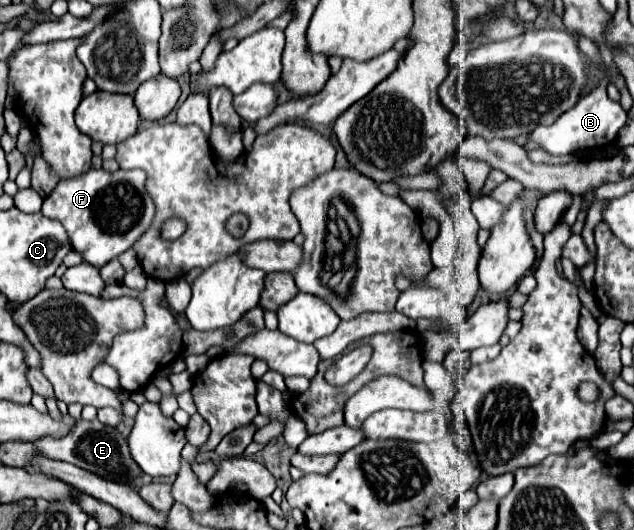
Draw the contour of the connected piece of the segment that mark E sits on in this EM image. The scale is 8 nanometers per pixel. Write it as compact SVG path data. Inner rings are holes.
M77 420L71 426L71 432L67 432L67 436L59 436L59 438L49 436L47 440L39 440L39 444L35 444L35 448L41 456L47 456L51 460L65 460L65 462L75 464L83 470L89 470L101 478L117 480L123 484L131 484L141 474L141 468L131 458L127 440L115 428L107 428L99 420Z

